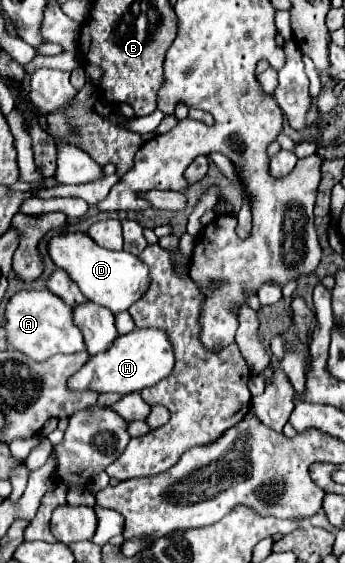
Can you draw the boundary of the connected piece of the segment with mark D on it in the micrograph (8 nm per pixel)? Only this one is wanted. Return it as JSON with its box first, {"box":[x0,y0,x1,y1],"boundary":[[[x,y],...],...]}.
{"box":[50,234,150,314],"boundary":[[[62,234],[52,238],[50,256],[54,264],[70,274],[70,278],[78,284],[82,294],[100,306],[106,306],[114,314],[128,310],[134,302],[138,302],[150,286],[150,270],[148,266],[130,252],[114,252],[98,246],[86,234]]]}

